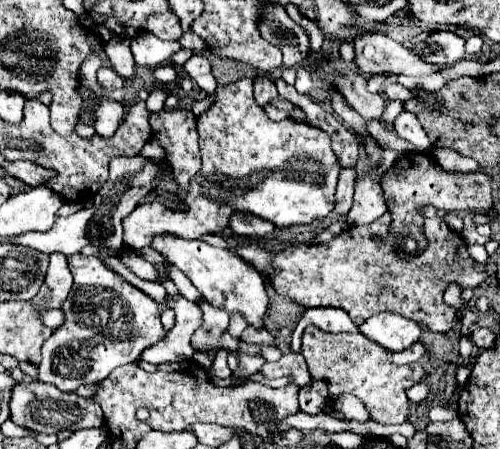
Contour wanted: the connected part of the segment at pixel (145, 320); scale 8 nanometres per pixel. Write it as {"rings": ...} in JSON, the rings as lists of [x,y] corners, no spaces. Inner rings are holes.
{"rings":[[[72,254],[68,256],[68,266],[74,284],[72,294],[62,306],[64,324],[42,344],[42,362],[38,366],[38,380],[50,382],[64,392],[72,392],[82,384],[102,382],[116,366],[136,362],[144,348],[166,338],[160,322],[160,304],[148,294],[106,268],[94,256]]]}

